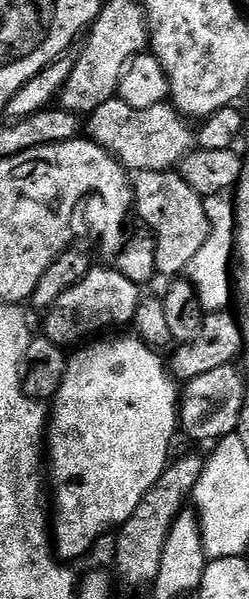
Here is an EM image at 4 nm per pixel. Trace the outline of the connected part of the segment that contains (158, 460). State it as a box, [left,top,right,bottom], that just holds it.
[47,334,179,562]

